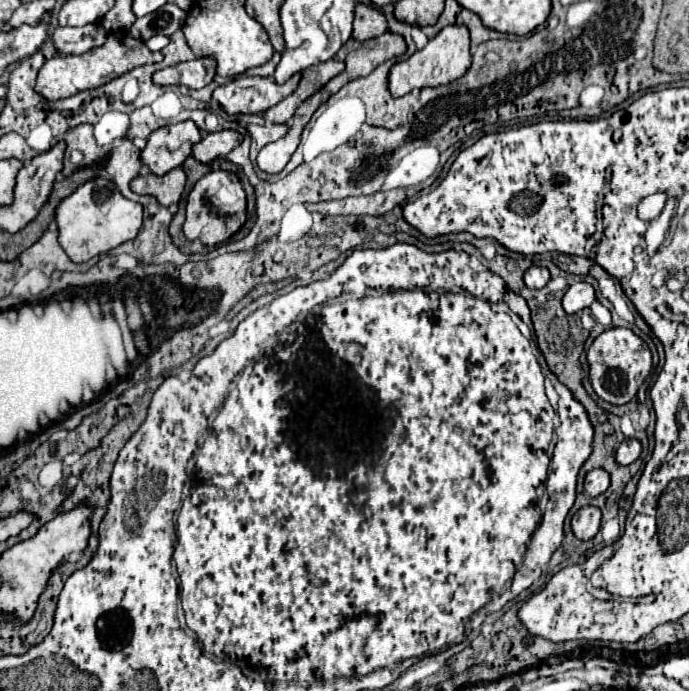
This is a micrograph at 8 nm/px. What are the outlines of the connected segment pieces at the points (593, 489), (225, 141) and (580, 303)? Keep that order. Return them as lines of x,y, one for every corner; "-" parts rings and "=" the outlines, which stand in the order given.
596,468
596,470
590,470
584,478
584,492
588,496
598,496
602,494
606,488
610,486
610,476
606,470
602,468
=
236,130
212,132
192,148
192,156
198,162
208,164
208,162
232,152
236,146
240,146
240,142
242,142
242,134
236,132
=
578,282
566,290
566,294
562,298
562,306
568,314
576,314
576,312
588,308
594,300
596,300
594,288
588,282

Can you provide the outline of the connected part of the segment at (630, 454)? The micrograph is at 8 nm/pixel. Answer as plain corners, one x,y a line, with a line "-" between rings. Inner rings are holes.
626,438
626,440
620,444
620,448
616,450
616,462
618,462
620,466
628,466
628,464
632,464
632,462
638,460
640,452
642,452
640,442
638,442
636,438

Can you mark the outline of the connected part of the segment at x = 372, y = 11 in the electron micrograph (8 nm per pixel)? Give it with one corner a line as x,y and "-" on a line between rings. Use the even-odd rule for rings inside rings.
358,4
354,14
356,16
354,16
352,38
356,38
356,40
370,40
370,38
376,38
376,36
388,32
386,16
376,6

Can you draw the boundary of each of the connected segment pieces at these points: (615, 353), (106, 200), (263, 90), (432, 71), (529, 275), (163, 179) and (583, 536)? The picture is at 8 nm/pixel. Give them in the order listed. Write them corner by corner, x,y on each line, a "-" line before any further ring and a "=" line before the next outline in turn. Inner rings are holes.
606,328
606,332
602,332
588,348
586,360
594,392
614,406
628,404
652,368
652,354
648,346
628,328
=
90,180
76,188
56,208
56,222
60,230
60,244
72,262
88,262
94,256
106,254
112,248
134,240
142,228
142,206
124,198
114,184
=
294,74
286,84
276,84
272,78
262,78
262,76
244,76
216,88
212,98
218,100
228,114
260,114
272,108
274,104
278,104
280,100
284,100
286,96
290,96
296,90
298,82
300,82
300,74
=
446,26
436,38
432,38
422,50
414,52
410,58
396,62
390,68
390,92
394,96
404,96
412,92
414,88
436,88
442,84
450,84
458,78
462,78
468,68
472,66
470,56
470,34
466,26
=
532,266
524,272
524,284
528,288
544,288
546,282
550,280
550,272
540,266
=
176,168
164,176
156,176
156,174
136,176
130,186
136,194
150,194
162,206
170,206
170,204
178,204
184,192
184,184
186,184
186,174
182,168
=
586,506
572,516
572,532
578,540
592,540
600,528
600,510
596,506

